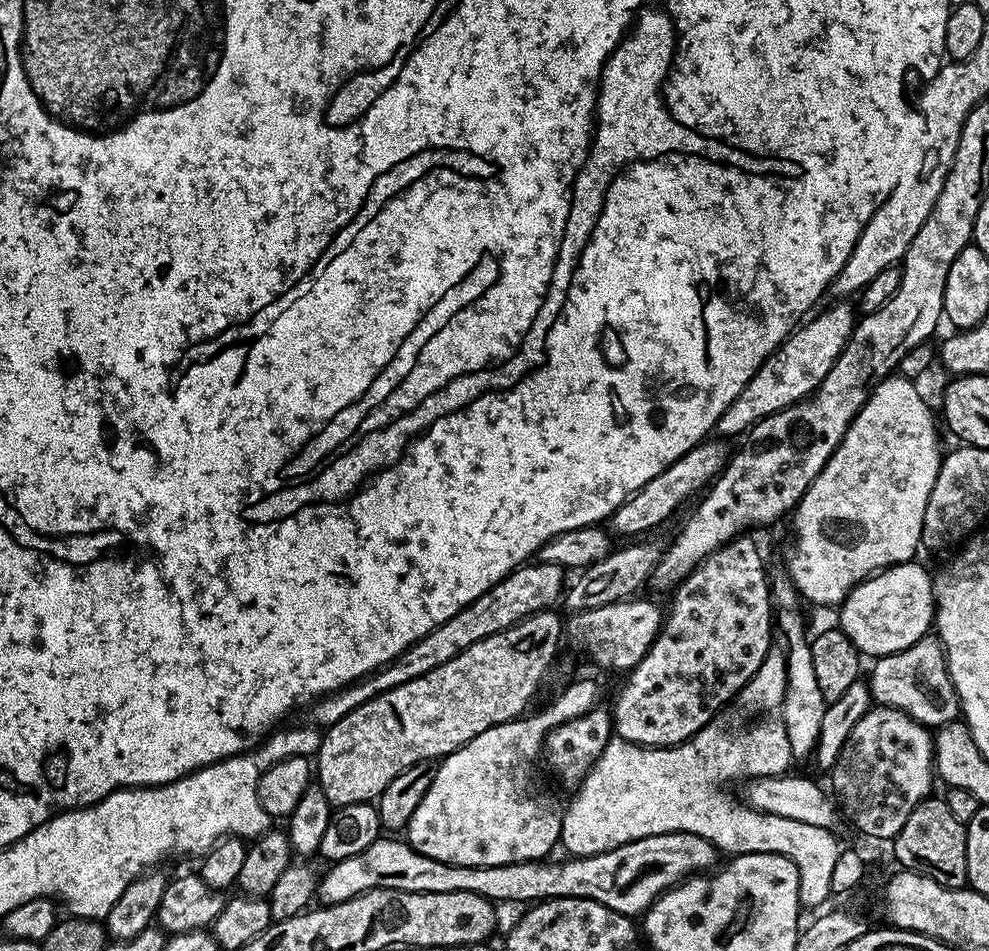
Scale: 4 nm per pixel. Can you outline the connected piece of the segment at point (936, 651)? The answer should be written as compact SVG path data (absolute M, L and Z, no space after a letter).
M935 635L923 636L914 646L875 661L870 677L871 699L877 705L898 708L929 729L938 729L959 717L960 704L948 673L944 645Z

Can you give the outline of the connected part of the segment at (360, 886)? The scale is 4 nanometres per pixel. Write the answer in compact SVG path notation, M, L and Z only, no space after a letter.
M671 832L670 834L654 834L650 838L638 838L634 842L626 842L614 850L599 852L593 856L573 856L563 858L557 864L548 864L538 860L524 860L521 864L503 864L502 866L458 866L438 862L438 858L426 858L418 850L412 848L407 839L387 840L381 838L370 842L366 850L353 854L350 858L342 858L331 865L328 873L319 877L316 885L316 896L321 905L346 902L363 892L375 888L386 890L402 890L403 892L433 892L434 894L450 894L451 892L470 892L484 896L486 899L499 900L528 900L539 902L550 900L554 896L577 896L594 902L602 902L610 910L623 916L639 917L648 911L648 907L657 900L662 893L675 888L682 880L689 876L704 874L717 863L718 850L706 838L698 834L685 832Z

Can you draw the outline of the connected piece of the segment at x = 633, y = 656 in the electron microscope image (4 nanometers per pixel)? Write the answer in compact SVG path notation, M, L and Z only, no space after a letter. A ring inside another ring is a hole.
M629 598L594 610L573 612L566 620L566 640L585 652L600 668L631 670L650 650L664 624L665 613L652 600ZM569 619L569 620L568 620Z

